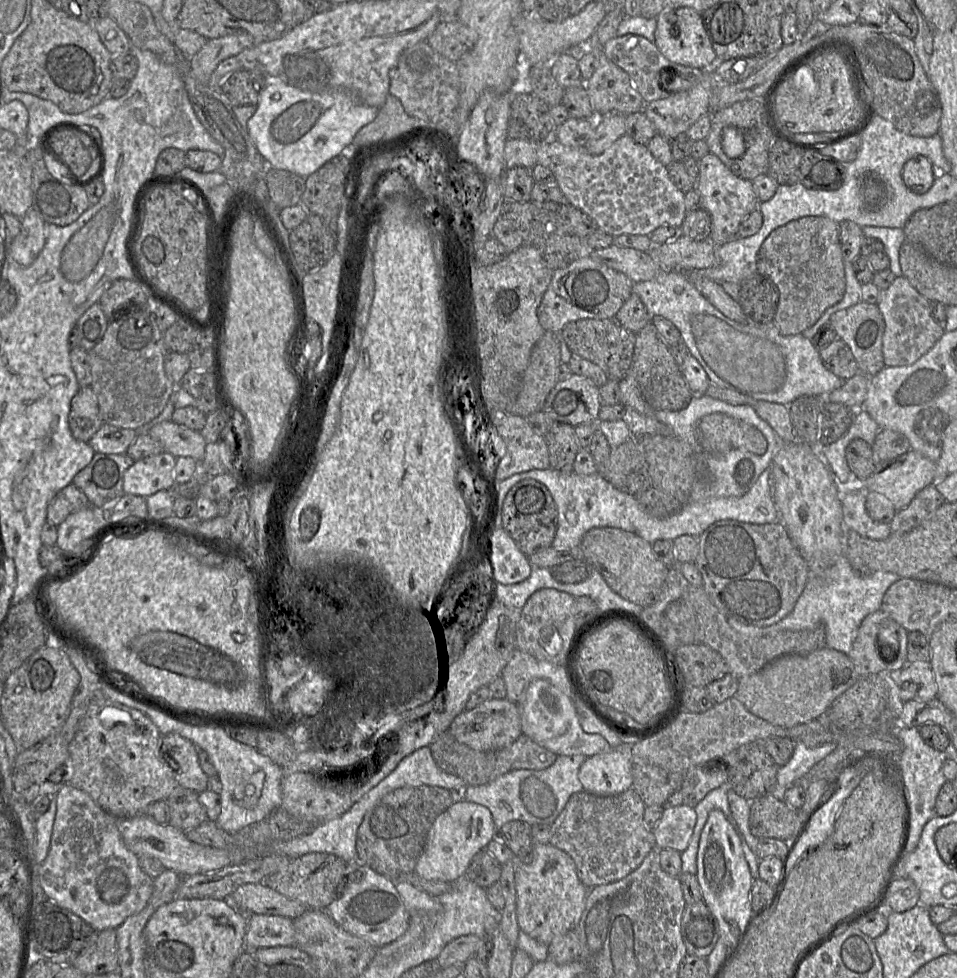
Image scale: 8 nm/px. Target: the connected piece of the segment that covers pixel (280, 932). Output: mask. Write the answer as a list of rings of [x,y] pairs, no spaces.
[[[265,914],[248,915],[245,951],[282,946],[295,946],[293,919]]]

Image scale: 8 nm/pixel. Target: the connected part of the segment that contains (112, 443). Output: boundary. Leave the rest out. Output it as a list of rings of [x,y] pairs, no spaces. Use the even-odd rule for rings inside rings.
[[[104,423],[88,443],[95,453],[126,454],[128,447],[136,437],[136,432],[133,429]]]

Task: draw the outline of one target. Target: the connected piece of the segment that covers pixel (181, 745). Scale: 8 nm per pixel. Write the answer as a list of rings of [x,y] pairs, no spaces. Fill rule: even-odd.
[[[177,733],[161,736],[161,752],[175,773],[176,783],[197,794],[208,789],[209,777],[199,764],[199,749]]]

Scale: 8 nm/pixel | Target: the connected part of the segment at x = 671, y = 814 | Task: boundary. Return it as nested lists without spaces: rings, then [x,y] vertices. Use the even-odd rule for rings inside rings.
[[[685,804],[664,808],[652,830],[656,849],[670,848],[682,853],[688,846],[696,824],[696,812]]]

